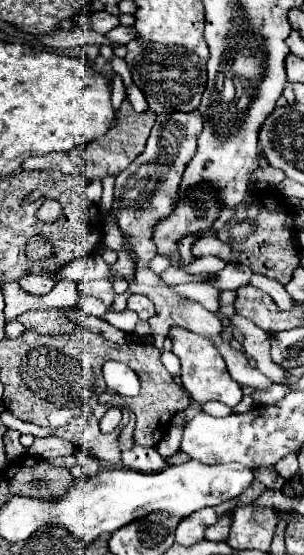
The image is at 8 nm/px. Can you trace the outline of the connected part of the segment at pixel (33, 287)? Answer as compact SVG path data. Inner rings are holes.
M46 272L46 274L30 274L30 276L22 276L20 286L22 286L26 292L34 294L34 296L44 296L44 294L48 294L48 292L54 288L56 282L58 282L58 280L54 278L54 274Z

